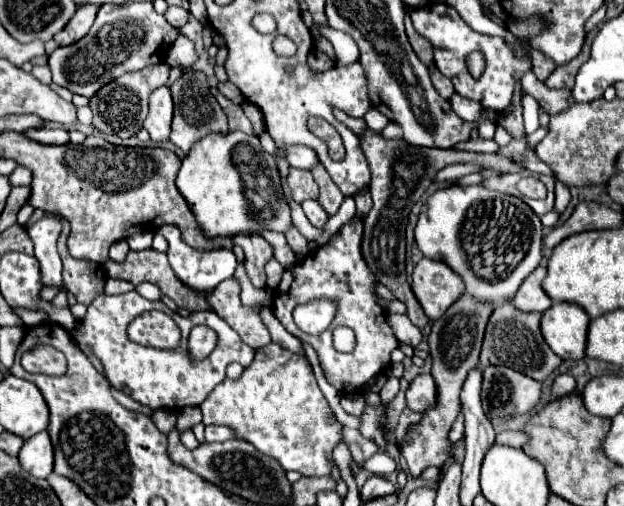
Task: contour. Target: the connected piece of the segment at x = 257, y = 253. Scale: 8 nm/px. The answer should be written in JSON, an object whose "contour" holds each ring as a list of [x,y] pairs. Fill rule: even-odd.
{"contour":[[[235,236],[233,240],[239,244],[245,252],[247,262],[247,276],[251,278],[255,288],[265,288],[265,264],[269,258],[273,258],[273,250],[261,236]]]}

